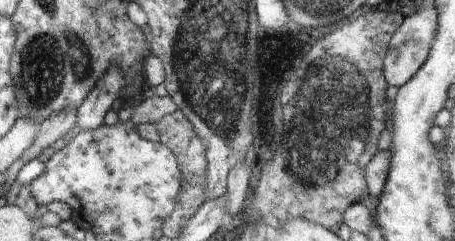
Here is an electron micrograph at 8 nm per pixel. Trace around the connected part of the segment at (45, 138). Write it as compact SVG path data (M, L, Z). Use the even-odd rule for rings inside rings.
M77 111L71 112L61 112L57 116L51 116L49 120L41 126L39 138L37 142L25 152L23 158L30 162L34 159L37 159L44 150L52 147L57 140L61 140L64 135L67 135L68 132L71 132L77 123Z

